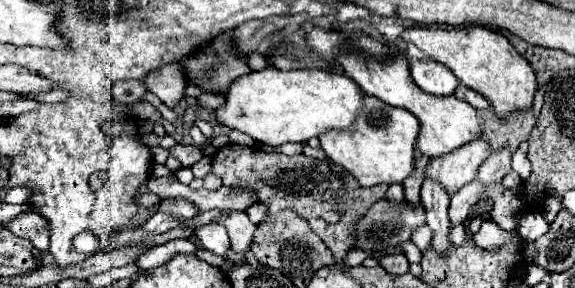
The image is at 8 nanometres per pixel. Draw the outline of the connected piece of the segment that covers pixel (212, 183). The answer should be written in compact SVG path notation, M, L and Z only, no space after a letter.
M208 174L208 176L204 176L204 178L194 178L192 182L190 182L190 186L192 186L192 190L198 190L198 188L206 188L206 190L218 190L220 186L222 186L222 182L220 182L220 178L216 176L216 174Z

